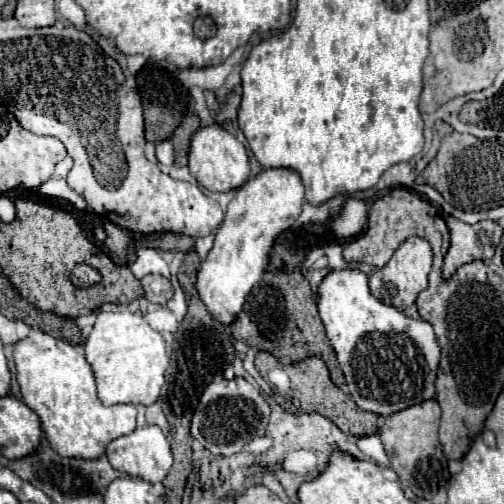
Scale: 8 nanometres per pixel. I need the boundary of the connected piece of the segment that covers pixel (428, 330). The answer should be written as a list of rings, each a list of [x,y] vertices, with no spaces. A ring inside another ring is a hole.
[[[340,269],[330,271],[318,285],[318,313],[326,327],[326,335],[338,355],[340,369],[346,377],[346,385],[350,389],[350,395],[354,403],[364,409],[372,411],[376,415],[388,417],[396,411],[402,411],[406,407],[418,405],[426,399],[434,399],[434,379],[438,373],[438,359],[440,359],[440,347],[434,337],[434,329],[430,323],[422,319],[410,319],[402,311],[380,303],[368,287],[368,275],[360,269]]]

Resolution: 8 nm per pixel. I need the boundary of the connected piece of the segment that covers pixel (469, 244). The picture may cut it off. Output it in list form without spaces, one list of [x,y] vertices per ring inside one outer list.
[[[446,215],[444,220],[450,229],[450,247],[444,255],[442,273],[446,277],[454,275],[454,271],[470,261],[482,259],[488,261],[494,255],[496,245],[502,239],[502,229],[494,221],[480,221],[476,225],[462,223],[456,217]]]

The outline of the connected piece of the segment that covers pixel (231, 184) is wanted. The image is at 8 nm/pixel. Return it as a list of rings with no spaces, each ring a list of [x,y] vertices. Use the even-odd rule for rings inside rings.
[[[206,125],[194,133],[190,143],[188,167],[190,167],[190,173],[196,177],[196,181],[208,191],[240,189],[250,175],[250,159],[244,145],[234,135],[224,131],[220,125]]]

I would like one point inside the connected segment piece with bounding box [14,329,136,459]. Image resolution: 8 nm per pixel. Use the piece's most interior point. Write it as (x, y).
(55, 380)

